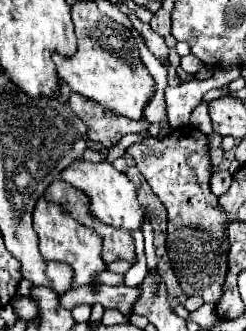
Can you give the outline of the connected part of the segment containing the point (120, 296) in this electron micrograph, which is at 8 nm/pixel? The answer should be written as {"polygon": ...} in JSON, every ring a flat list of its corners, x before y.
{"polygon":[[126,285,77,287,77,289,71,289,65,295,61,295,59,297,59,305,63,309,71,311,75,305,101,303,105,309,113,307,113,309,119,309,123,315,131,315,131,307,133,307,133,303,135,303,137,297,139,297,139,288,128,287]]}

